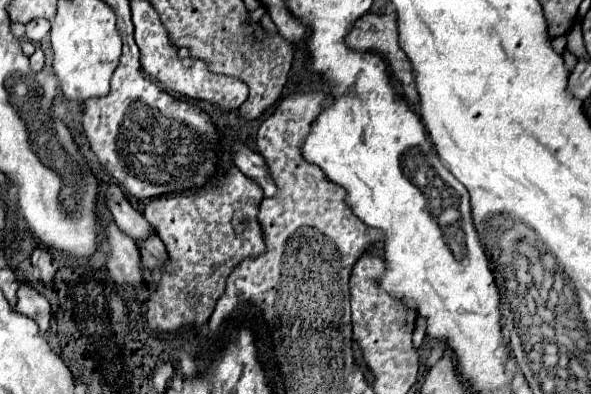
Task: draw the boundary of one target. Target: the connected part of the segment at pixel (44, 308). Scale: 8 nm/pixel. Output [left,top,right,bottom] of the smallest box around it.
[16,285,52,333]

